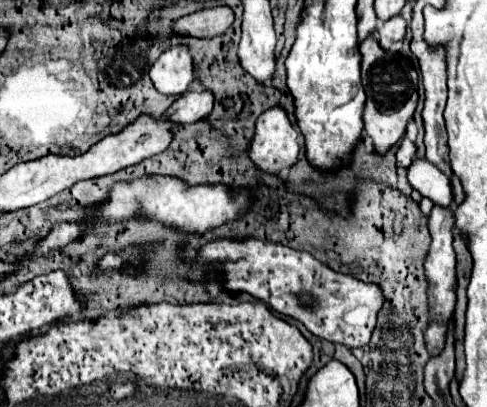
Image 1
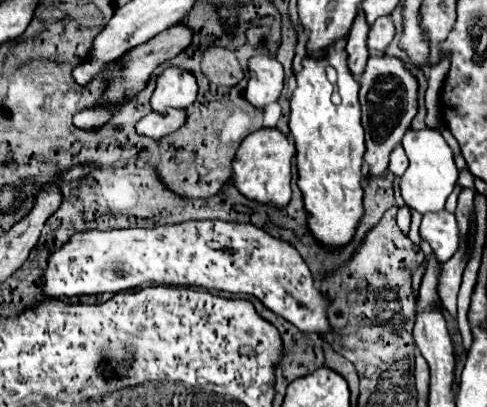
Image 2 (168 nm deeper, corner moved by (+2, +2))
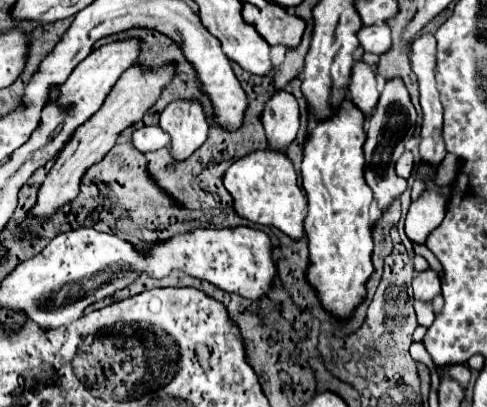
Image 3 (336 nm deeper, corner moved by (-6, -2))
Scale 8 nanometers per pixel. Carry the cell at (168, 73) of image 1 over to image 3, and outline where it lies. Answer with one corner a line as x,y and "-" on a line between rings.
174,101
160,115
160,127
170,135
170,155
176,161
188,159
208,135
202,105
196,101

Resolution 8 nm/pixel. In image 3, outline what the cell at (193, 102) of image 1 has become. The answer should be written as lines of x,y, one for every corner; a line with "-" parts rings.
158,125
154,127
140,127
132,133
132,145
140,151
140,153
148,153
148,151
156,151
162,147
168,147
170,139
168,133
164,133

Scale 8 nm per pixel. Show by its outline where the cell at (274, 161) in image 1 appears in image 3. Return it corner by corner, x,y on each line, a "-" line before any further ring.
272,149
254,151
226,171
224,187
234,199
234,211
256,225
268,225
280,229
292,241
304,239
304,217
306,217
306,195
298,187
298,175
284,153
274,153

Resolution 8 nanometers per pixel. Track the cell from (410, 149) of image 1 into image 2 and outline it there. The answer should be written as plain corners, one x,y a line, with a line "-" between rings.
398,143
398,145
394,147
392,155
390,155
390,171
392,171
394,175
398,175
398,177
400,177
400,175
404,175
406,167
408,167
408,157
406,157
406,153
404,153
402,145

